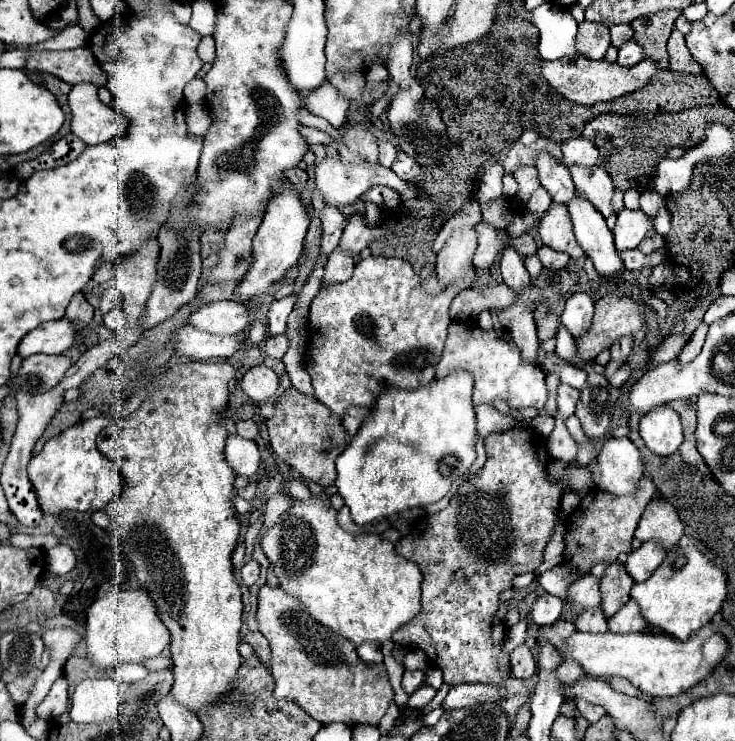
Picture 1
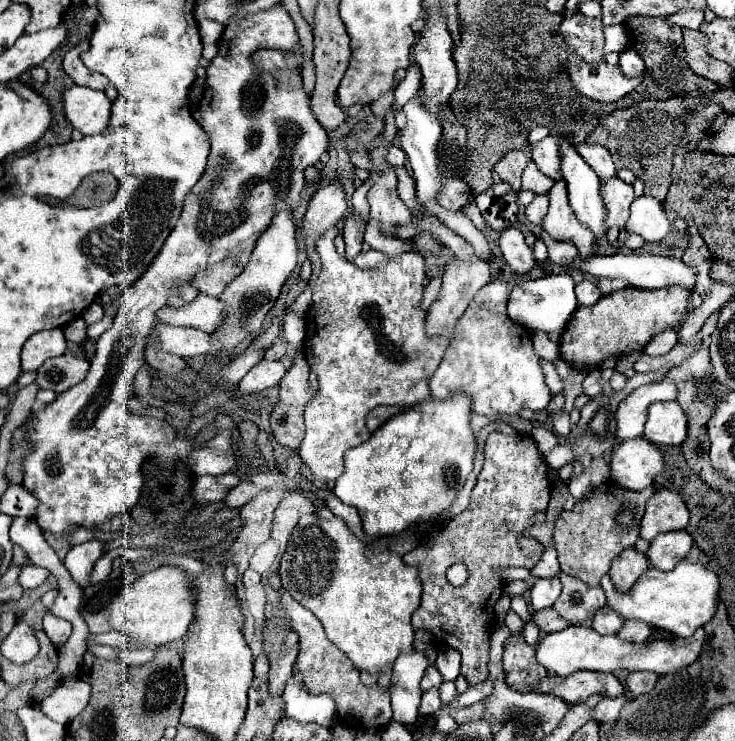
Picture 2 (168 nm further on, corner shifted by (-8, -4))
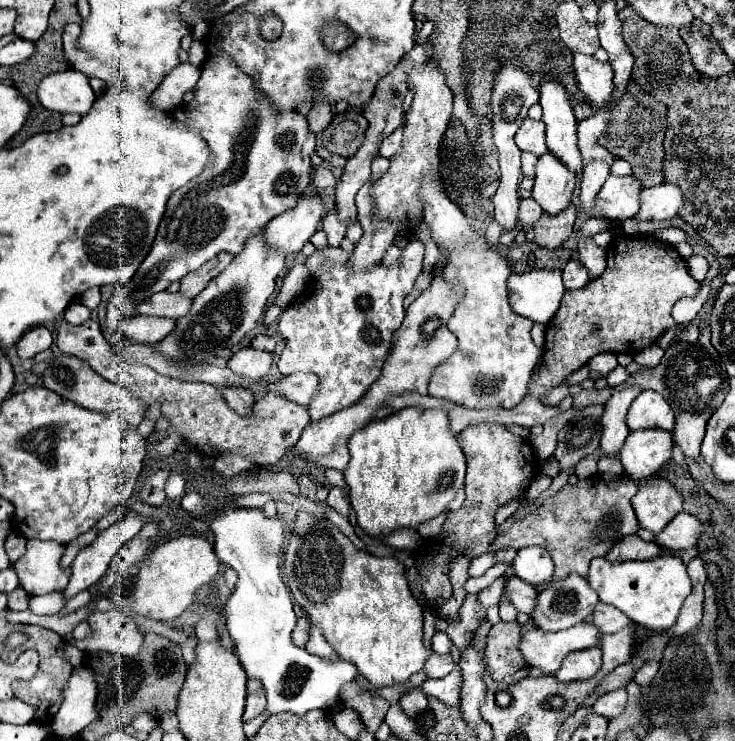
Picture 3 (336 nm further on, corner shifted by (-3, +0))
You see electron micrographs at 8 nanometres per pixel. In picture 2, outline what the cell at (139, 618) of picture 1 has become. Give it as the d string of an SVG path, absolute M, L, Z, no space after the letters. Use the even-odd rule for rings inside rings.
M161 566L123 588L107 608L109 624L115 632L129 634L135 640L135 646L159 648L185 638L189 624L193 622L193 592L189 590L187 574L181 568Z

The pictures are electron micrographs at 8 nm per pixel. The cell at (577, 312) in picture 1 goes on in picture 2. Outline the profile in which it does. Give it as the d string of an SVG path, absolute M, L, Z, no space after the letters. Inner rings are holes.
M583 280L581 284L575 286L575 294L577 294L579 306L593 306L601 298L599 288L593 282L587 282L587 280Z

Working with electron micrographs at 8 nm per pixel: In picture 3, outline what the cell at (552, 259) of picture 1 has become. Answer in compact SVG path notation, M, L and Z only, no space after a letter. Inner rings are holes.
M570 204L560 216L548 216L546 212L538 218L534 224L536 232L536 244L542 248L560 248L572 234L574 230L574 220L576 220L576 208Z

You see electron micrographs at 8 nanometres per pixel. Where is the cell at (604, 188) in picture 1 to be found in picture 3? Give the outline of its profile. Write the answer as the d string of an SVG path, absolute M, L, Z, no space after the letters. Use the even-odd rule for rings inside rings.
M610 174L596 200L600 216L620 222L636 216L640 210L640 192L642 184L638 178Z

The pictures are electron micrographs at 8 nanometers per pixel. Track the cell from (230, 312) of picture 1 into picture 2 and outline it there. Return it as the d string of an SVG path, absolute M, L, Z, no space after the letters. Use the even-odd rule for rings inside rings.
M199 294L191 304L185 304L183 308L161 308L157 318L171 326L191 326L211 334L217 332L221 324L225 324L225 304L221 304L219 298Z

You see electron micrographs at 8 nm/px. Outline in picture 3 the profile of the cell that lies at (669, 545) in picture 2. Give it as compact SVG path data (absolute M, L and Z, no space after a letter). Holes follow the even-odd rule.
M678 512L668 526L656 536L656 544L658 546L666 546L672 550L686 550L696 546L698 538L700 538L700 520L696 520L696 516L688 514L688 512Z

